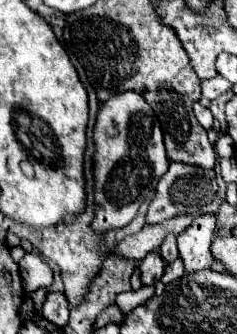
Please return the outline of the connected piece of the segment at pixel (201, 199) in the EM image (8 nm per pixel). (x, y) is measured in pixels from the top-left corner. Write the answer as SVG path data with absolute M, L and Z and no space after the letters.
M171 163L169 171L161 177L155 197L149 203L147 209L147 223L161 223L179 215L191 215L195 211L199 211L201 207L209 205L215 197L217 191L217 181L215 181L215 171L203 171L199 167L189 167L183 163Z

